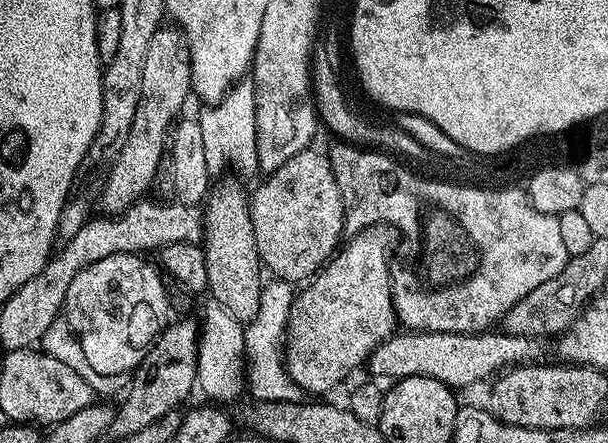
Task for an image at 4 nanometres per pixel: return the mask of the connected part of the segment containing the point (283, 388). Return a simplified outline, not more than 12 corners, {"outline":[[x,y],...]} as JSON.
{"outline":[[271,278],[245,324],[245,386],[259,403],[292,403],[286,321],[295,284]]}

